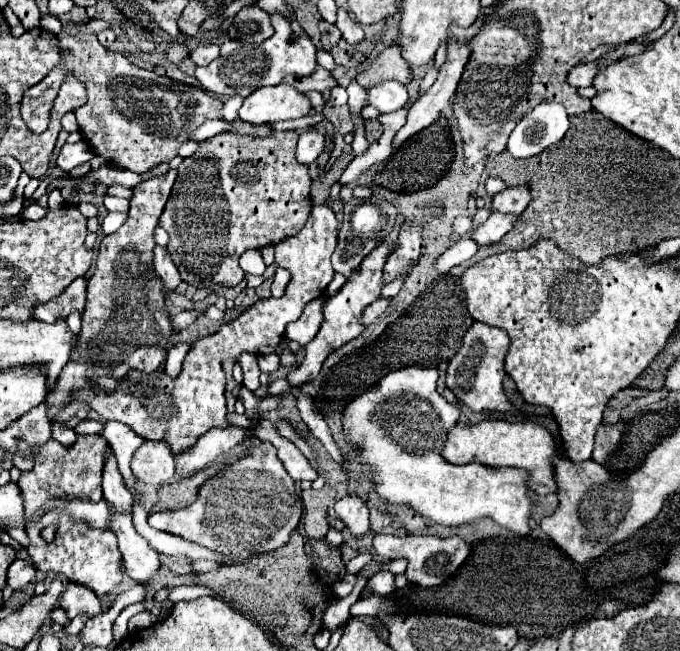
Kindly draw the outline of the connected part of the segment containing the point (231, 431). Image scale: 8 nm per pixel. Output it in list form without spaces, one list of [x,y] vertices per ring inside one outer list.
[[[227,426],[227,428],[211,428],[203,434],[191,448],[173,456],[175,474],[195,474],[215,462],[221,454],[229,452],[237,444],[243,442],[247,428]]]

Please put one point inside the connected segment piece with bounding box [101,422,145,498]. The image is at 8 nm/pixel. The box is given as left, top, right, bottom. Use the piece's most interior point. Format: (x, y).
(123, 440)

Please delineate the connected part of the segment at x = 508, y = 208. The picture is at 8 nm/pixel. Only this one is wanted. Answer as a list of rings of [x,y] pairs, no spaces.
[[[515,184],[515,186],[507,186],[503,192],[493,196],[491,210],[499,210],[505,214],[521,214],[529,202],[531,202],[529,186]]]

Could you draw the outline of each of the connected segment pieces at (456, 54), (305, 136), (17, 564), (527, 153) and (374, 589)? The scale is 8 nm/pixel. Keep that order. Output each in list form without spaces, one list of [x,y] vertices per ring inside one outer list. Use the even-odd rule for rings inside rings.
[[[453,38],[449,40],[449,52],[447,52],[447,60],[445,60],[445,64],[441,66],[441,70],[439,70],[439,76],[437,76],[437,80],[435,80],[435,84],[431,86],[431,90],[425,94],[425,96],[421,96],[411,108],[409,108],[409,116],[407,116],[407,122],[405,122],[405,126],[395,134],[395,138],[393,138],[393,152],[397,152],[401,146],[403,146],[403,142],[407,140],[407,138],[411,138],[411,136],[415,136],[417,132],[421,132],[421,130],[425,130],[425,128],[429,128],[439,116],[441,116],[441,112],[447,108],[447,106],[451,106],[451,102],[453,102],[453,98],[455,98],[455,92],[457,92],[457,84],[459,84],[459,78],[461,78],[461,72],[463,72],[463,66],[467,64],[467,58],[469,58],[469,46],[467,46],[467,42],[455,42]]]
[[[315,130],[303,132],[299,136],[299,162],[305,166],[313,164],[323,152],[323,144],[325,144],[325,138],[321,132],[315,132]]]
[[[17,558],[17,560],[9,566],[7,584],[9,584],[13,590],[19,590],[19,588],[23,588],[25,584],[29,584],[29,582],[35,578],[35,572],[37,572],[37,568],[35,568],[29,560]]]
[[[541,102],[527,112],[509,136],[507,150],[513,158],[531,158],[559,142],[569,130],[569,116],[563,104]]]
[[[379,572],[373,578],[369,578],[365,590],[371,590],[371,594],[391,594],[395,590],[393,586],[393,574],[391,572]]]

